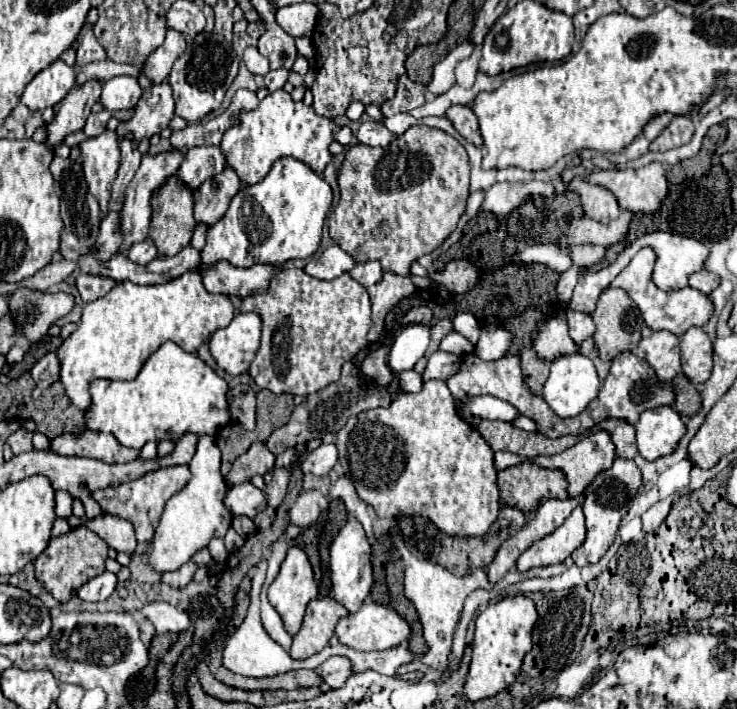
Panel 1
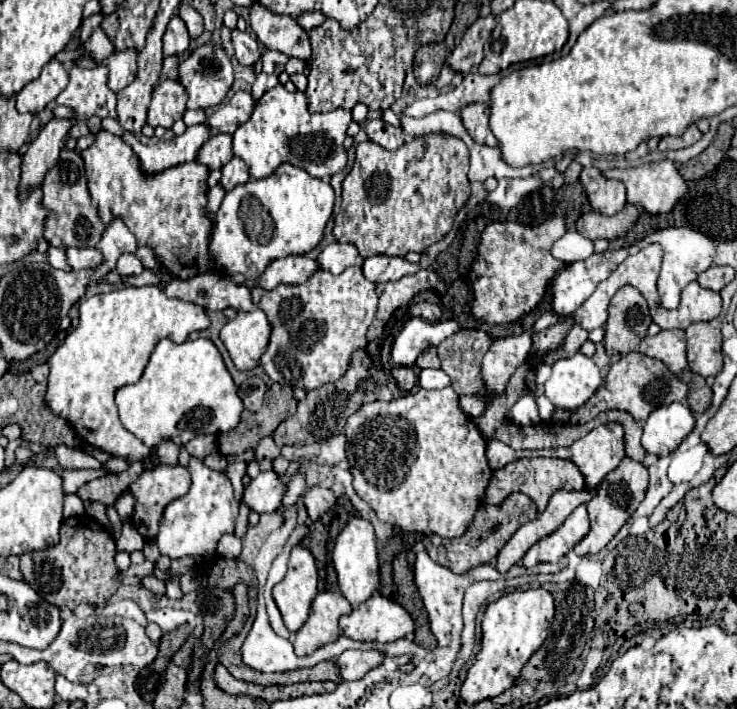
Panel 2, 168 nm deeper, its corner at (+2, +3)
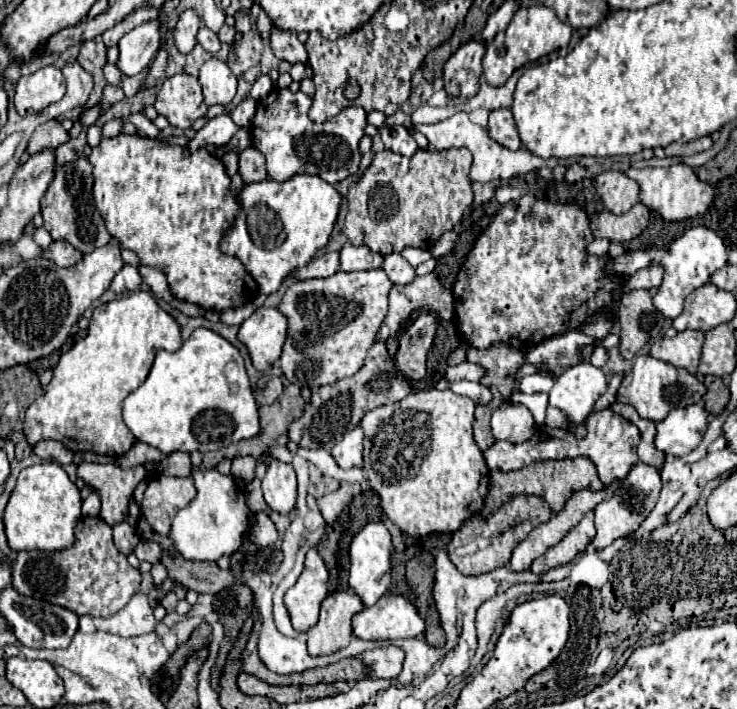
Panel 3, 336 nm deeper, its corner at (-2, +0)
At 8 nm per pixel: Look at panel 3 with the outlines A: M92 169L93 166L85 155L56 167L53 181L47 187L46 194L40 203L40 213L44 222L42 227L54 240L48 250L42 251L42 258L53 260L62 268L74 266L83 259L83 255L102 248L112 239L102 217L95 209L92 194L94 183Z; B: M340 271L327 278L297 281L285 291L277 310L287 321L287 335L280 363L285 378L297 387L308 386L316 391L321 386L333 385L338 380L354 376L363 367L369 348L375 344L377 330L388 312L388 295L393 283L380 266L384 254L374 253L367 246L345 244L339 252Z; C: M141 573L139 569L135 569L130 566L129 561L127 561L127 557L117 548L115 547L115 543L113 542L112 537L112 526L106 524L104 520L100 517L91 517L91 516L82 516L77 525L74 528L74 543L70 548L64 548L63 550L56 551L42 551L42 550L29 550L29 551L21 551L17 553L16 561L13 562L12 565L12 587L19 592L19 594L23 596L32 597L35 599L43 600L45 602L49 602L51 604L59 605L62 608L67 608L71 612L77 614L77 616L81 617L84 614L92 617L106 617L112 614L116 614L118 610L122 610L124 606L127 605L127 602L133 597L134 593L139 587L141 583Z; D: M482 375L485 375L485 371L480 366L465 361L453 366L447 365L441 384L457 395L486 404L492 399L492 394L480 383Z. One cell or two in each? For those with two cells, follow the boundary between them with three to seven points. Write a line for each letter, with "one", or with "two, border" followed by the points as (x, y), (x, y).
A: two, border (54, 241), (68, 241), (84, 254)
B: two, border (379, 269), (359, 270), (339, 271)
C: one
D: two, border (479, 381), (457, 379), (451, 380), (446, 385)

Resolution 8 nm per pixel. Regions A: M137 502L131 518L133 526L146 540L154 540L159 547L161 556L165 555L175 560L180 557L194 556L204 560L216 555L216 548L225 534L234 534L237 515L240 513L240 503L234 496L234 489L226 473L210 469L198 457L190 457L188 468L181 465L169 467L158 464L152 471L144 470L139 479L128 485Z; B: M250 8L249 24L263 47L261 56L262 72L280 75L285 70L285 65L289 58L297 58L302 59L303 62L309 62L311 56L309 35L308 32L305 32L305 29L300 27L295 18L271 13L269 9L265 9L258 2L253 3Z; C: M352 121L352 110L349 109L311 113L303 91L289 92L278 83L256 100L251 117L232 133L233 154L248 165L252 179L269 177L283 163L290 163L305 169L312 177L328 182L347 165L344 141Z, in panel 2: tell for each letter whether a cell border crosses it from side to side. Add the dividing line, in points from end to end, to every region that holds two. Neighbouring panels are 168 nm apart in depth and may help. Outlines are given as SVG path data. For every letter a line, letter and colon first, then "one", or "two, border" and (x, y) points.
A: two, border (188, 468), (190, 477), (188, 491), (182, 496), (175, 498), (163, 510), (154, 539)
B: two, border (263, 49), (278, 50), (289, 57)
C: one

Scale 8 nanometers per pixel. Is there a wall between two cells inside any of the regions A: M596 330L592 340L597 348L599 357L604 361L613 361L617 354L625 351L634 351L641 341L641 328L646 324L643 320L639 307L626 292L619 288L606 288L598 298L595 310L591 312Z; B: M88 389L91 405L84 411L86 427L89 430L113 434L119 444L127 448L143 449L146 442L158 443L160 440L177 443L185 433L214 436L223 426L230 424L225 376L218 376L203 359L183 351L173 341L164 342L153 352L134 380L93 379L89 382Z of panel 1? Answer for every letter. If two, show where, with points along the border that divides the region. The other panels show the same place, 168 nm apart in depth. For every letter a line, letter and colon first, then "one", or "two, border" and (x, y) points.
A: one
B: one

